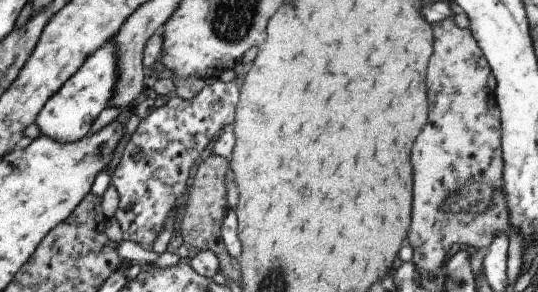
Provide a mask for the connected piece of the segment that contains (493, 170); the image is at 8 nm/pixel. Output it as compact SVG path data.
M452 16L431 24L433 56L429 58L425 94L427 94L427 124L419 132L411 148L413 168L413 202L411 228L407 242L413 248L411 264L430 275L445 264L448 257L461 247L487 248L497 234L507 233L505 196L499 189L491 192L491 204L481 213L467 210L443 214L437 206L443 204L447 192L461 182L485 180L501 184L503 160L500 148L500 118L493 91L487 87L489 66L477 47L469 29L461 29Z

